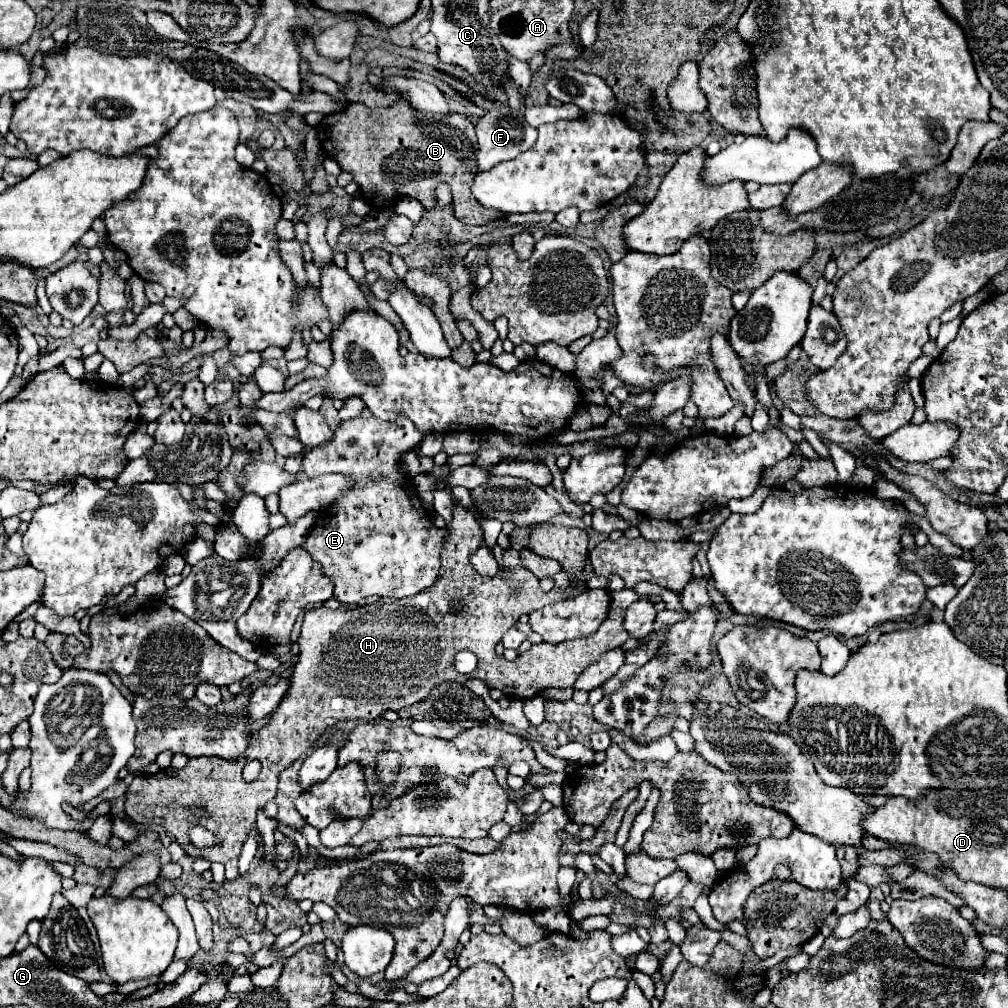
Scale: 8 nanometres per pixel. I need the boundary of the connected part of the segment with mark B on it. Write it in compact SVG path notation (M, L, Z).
M398 99L398 103L390 109L368 109L362 103L350 103L342 111L326 115L316 125L316 133L318 133L324 153L330 159L338 161L342 171L348 171L354 175L354 181L362 187L362 197L372 211L384 211L384 207L390 207L392 203L396 203L400 197L406 197L406 195L418 199L424 207L430 209L432 205L436 205L436 199L434 199L436 185L440 181L446 181L452 187L452 195L454 195L452 205L456 211L456 219L460 219L462 223L486 225L502 217L500 211L480 207L480 203L476 203L474 195L470 193L472 179L478 173L474 169L476 167L474 163L476 133L474 133L474 125L464 115L420 113L420 111L414 111L404 99Z

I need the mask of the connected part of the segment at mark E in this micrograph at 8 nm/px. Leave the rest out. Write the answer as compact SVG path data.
M368 409L360 417L342 421L334 431L334 439L322 447L316 447L304 455L302 469L308 477L320 477L324 473L344 473L354 477L354 487L346 493L340 493L330 507L318 513L308 539L300 545L310 557L322 565L324 575L334 583L334 599L342 605L358 603L366 597L412 597L428 589L440 573L440 549L448 535L448 529L438 529L428 519L422 509L418 491L400 467L404 453L412 451L424 435L410 423L406 417L398 417L394 423L384 423L376 419Z

